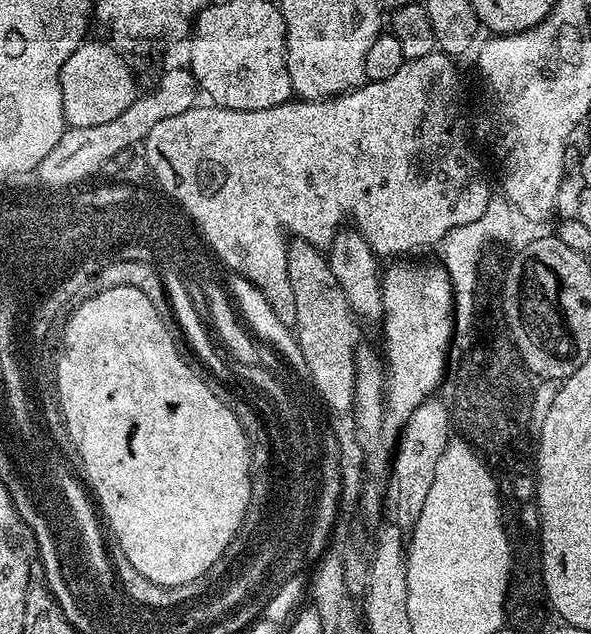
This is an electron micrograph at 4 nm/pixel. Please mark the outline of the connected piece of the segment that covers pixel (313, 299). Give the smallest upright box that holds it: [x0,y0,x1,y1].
[287,239,357,416]

